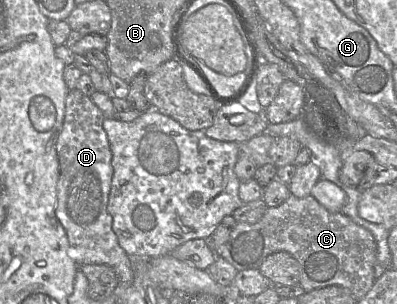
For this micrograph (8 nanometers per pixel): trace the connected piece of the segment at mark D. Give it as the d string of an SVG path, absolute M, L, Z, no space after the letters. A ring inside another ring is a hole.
M77 89L69 90L65 99L62 129L56 141L60 173L57 182L55 214L67 234L68 255L78 266L84 264L108 265L116 272L120 284L129 285L133 281L131 258L119 246L117 236L112 229L112 216L107 211L113 167L110 144L103 128L104 119L103 112L92 102L90 97Z

